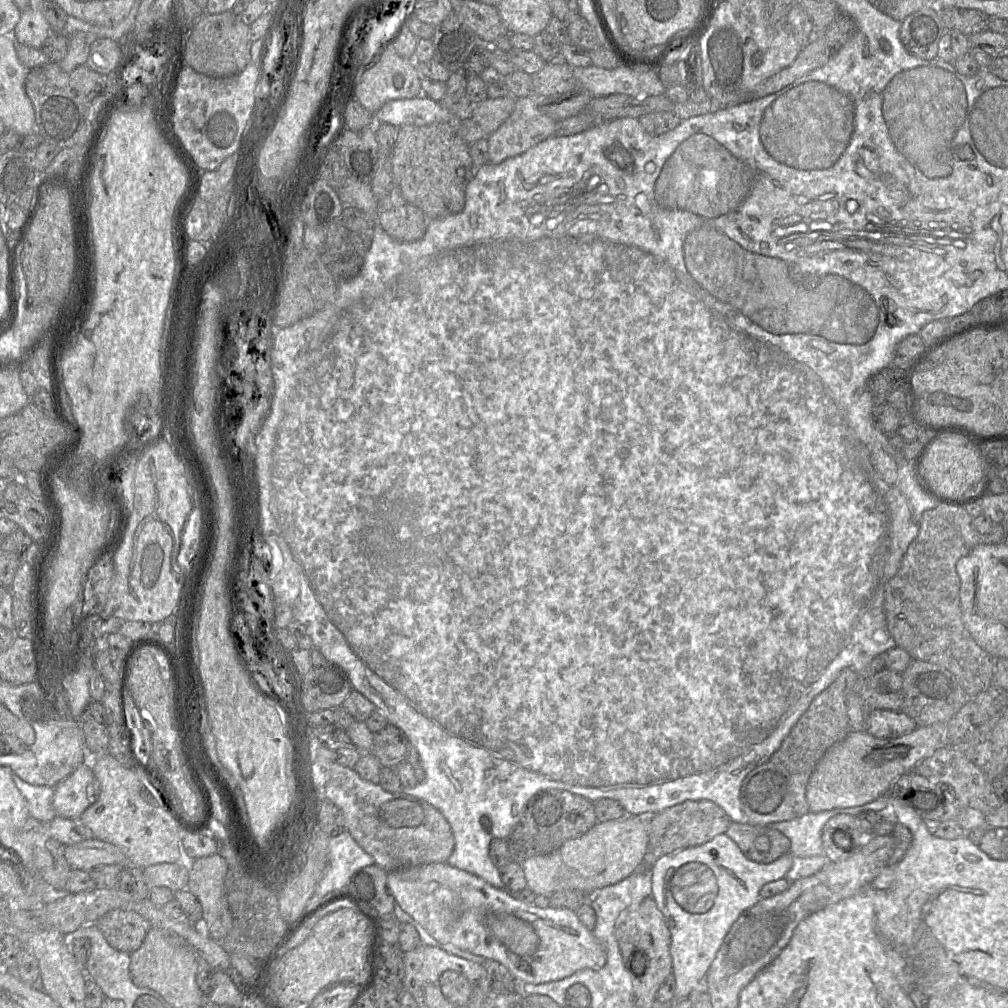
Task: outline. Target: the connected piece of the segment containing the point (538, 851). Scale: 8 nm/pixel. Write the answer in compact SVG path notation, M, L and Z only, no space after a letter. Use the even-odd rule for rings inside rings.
M562 789L541 790L528 801L507 837L510 861L522 864L530 857L549 854L567 841L581 837L597 822L593 802L586 797Z

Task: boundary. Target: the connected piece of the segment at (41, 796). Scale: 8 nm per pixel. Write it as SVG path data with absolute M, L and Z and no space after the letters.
M15 774L13 781L27 800L31 817L42 823L48 823L57 816L53 808L53 787L29 784Z

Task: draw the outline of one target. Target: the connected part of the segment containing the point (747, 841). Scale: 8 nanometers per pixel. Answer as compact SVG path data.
M731 822L725 833L739 846L744 856L758 863L774 862L791 850L791 841L784 833L766 826Z

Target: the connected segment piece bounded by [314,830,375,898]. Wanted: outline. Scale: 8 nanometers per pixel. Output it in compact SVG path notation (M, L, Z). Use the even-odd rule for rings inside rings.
M347 830L337 836L329 837L327 865L314 894L329 898L347 893L352 874L374 863L374 858L357 844Z

